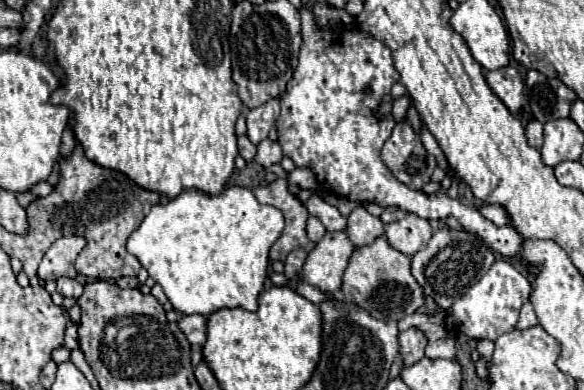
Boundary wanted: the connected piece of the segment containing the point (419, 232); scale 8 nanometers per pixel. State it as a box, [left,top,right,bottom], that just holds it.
[385,213,433,257]

